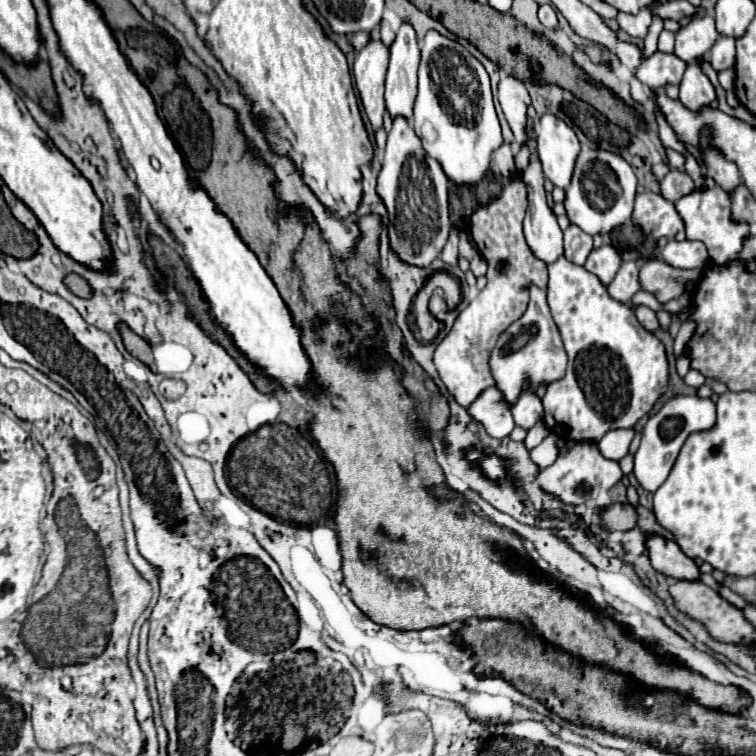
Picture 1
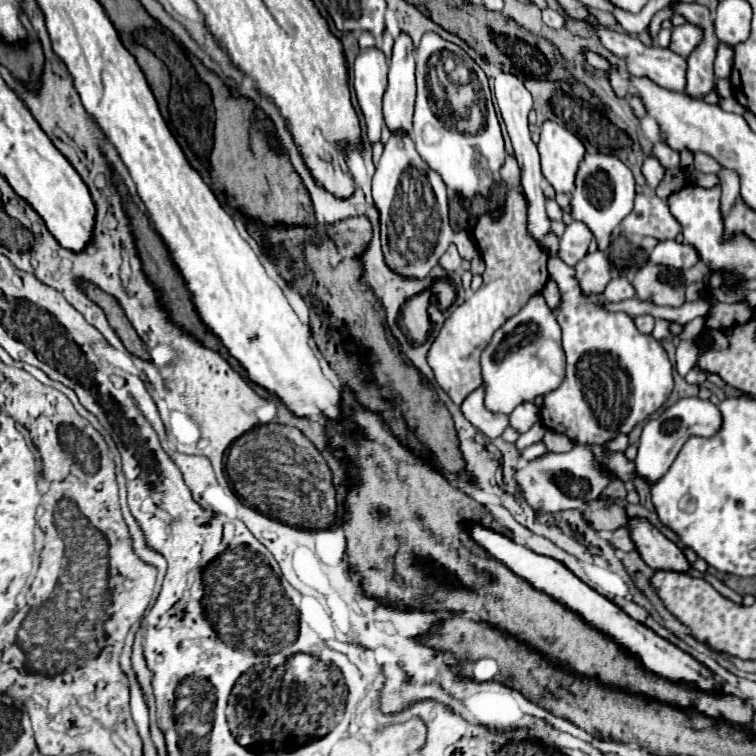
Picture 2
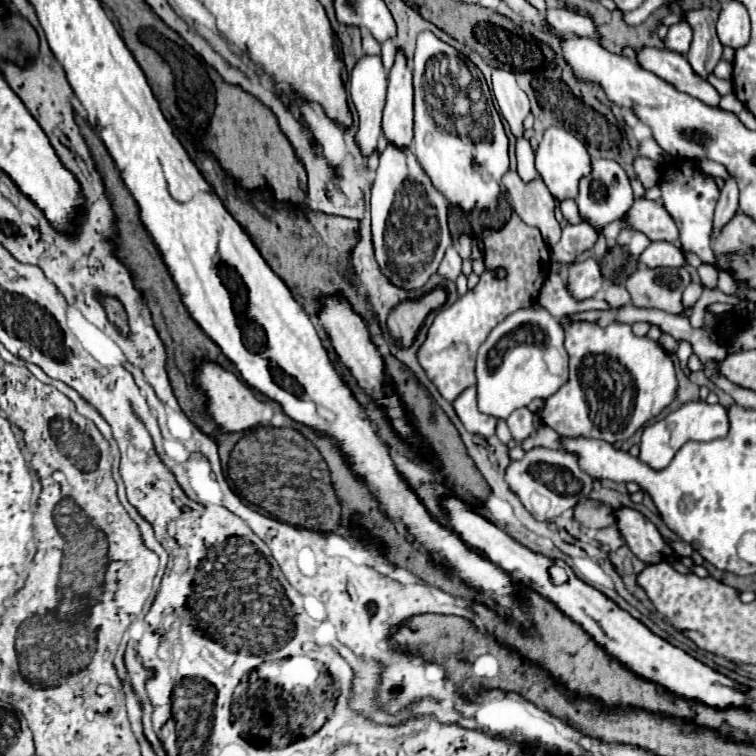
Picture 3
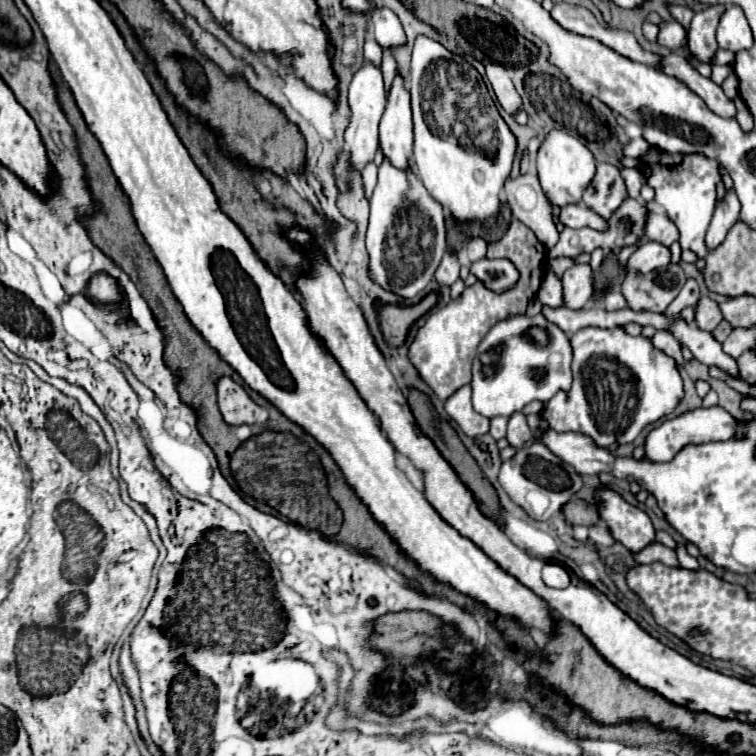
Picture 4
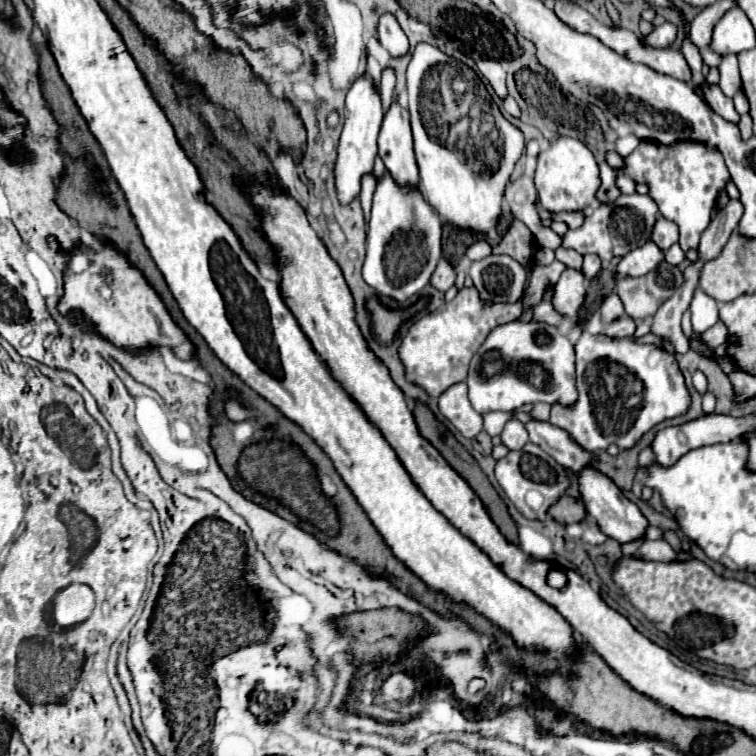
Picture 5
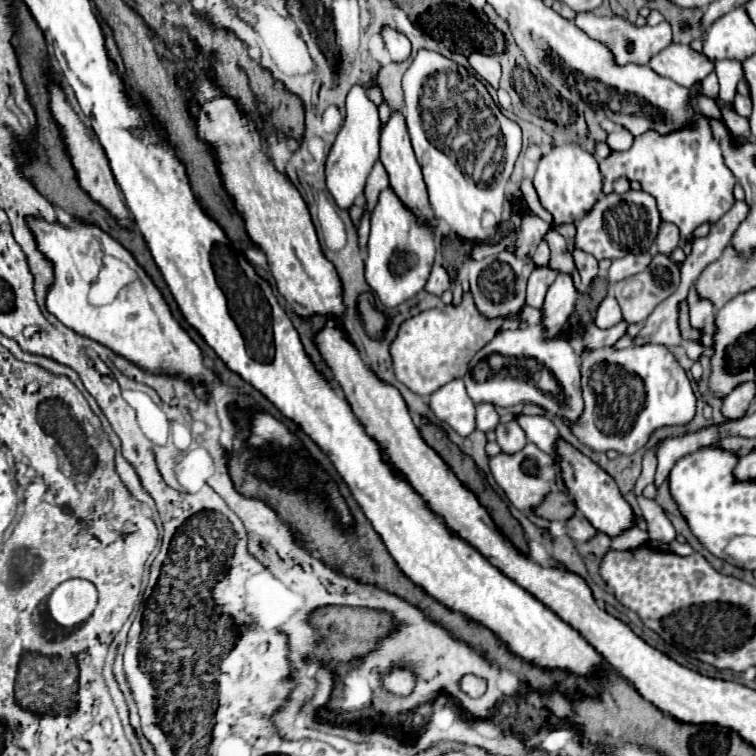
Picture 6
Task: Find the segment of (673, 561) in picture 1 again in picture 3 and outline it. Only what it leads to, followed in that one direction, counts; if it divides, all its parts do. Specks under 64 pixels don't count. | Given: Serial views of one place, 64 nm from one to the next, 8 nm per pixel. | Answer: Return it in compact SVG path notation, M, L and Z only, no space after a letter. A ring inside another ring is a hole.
M616 508L614 510L616 526L626 546L646 564L664 560L666 554L674 554L672 548L664 542L656 526L634 508Z

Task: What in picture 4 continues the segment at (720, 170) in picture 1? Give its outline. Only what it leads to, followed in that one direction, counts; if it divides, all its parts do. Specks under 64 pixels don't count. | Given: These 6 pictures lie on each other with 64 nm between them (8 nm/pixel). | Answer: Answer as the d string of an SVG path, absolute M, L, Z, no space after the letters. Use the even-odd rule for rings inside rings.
M728 192L716 206L714 210L714 216L712 216L712 222L710 222L710 228L706 232L706 248L708 250L714 250L718 248L728 230L738 222L740 218L740 202L738 202L738 196L734 192Z

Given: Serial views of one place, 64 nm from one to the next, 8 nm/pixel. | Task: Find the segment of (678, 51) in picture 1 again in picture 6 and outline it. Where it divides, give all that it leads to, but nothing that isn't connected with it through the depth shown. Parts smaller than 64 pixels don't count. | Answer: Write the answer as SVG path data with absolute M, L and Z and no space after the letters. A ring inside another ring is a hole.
M584 12L584 14L576 14L574 24L580 30L584 30L592 40L604 44L618 66L626 66L626 64L646 66L654 54L658 54L672 42L672 30L668 22L660 22L658 26L650 26L650 24L636 26L622 16L596 16L592 12Z

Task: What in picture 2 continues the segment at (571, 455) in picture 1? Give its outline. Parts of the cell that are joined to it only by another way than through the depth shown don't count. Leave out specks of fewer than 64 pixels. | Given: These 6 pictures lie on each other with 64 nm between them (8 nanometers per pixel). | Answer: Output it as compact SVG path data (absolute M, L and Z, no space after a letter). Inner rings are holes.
M576 444L570 452L554 454L548 452L526 466L518 468L514 472L514 480L526 500L526 504L536 514L548 514L548 512L562 512L572 508L582 508L586 502L596 500L600 492L604 492L606 484L612 480L610 476L600 476L596 468L592 468L592 456L588 456L588 446Z

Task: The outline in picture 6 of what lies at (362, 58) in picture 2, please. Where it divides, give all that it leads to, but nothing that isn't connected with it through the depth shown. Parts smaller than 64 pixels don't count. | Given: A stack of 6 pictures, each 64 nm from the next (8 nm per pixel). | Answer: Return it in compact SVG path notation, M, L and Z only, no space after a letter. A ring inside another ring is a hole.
M354 86L346 100L346 120L328 152L326 158L326 188L332 194L338 208L348 210L364 192L366 178L378 160L378 140L380 140L380 120L378 108L366 96L362 86Z

